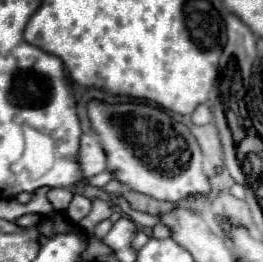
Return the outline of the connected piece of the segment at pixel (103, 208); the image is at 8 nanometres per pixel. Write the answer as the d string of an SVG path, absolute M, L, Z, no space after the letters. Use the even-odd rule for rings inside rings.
M93 198L91 204L93 204L93 206L91 206L89 216L79 222L79 226L81 226L85 232L93 232L93 226L95 226L97 222L101 222L101 220L105 220L105 218L111 216L111 206L109 206L105 200Z

